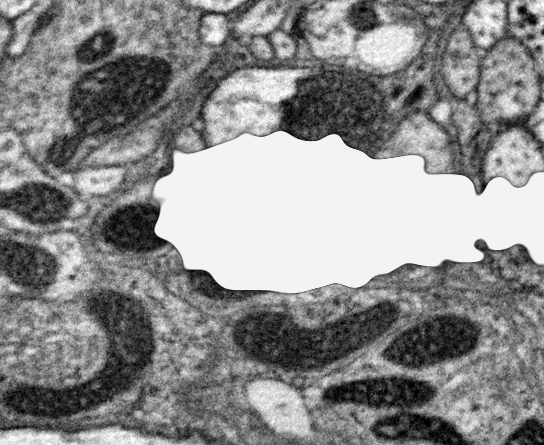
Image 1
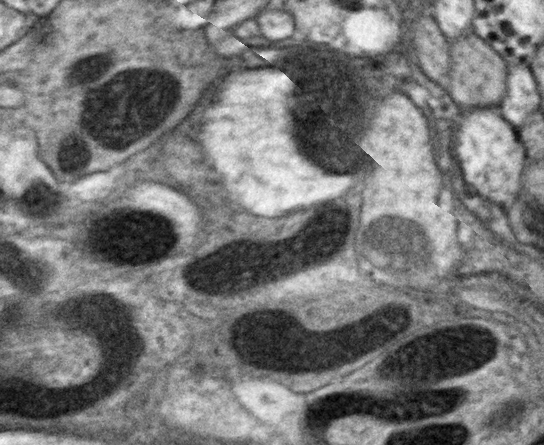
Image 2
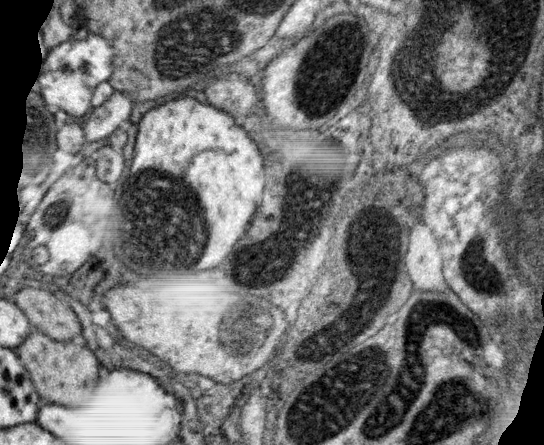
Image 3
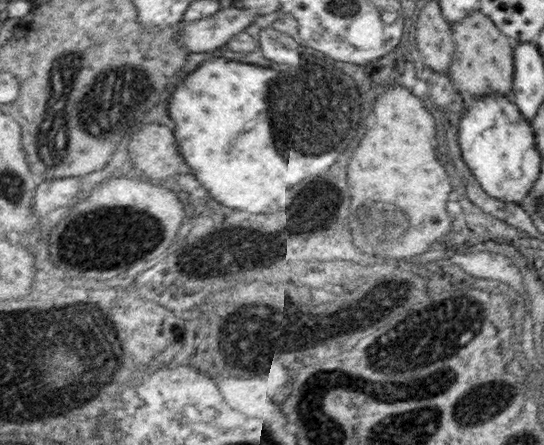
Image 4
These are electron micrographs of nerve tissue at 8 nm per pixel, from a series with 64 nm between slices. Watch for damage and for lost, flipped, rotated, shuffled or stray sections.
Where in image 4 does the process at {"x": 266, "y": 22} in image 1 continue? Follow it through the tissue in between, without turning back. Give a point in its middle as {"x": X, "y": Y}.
{"x": 210, "y": 35}

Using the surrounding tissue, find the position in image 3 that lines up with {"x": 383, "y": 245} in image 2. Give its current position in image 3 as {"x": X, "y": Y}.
{"x": 251, "y": 321}

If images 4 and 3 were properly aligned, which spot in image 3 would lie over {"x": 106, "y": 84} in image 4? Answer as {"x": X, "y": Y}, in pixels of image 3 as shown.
{"x": 179, "y": 33}

